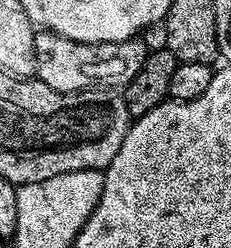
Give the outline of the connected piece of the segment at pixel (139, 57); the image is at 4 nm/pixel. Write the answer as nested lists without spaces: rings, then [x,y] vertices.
[[[51,30],[36,32],[35,75],[46,86],[59,92],[85,92],[88,88],[123,89],[142,70],[150,48],[140,38],[114,42],[113,44],[83,44],[65,36],[57,36]]]

